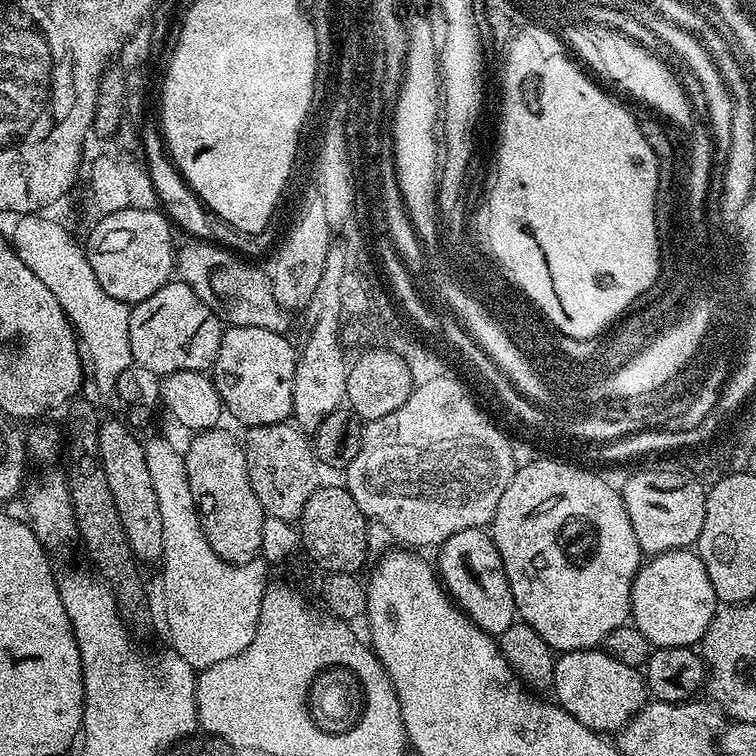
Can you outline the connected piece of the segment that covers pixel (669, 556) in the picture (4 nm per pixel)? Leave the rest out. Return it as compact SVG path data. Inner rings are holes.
M679 548L641 563L632 583L630 620L653 646L691 648L699 645L717 611L718 601L714 586L710 586L710 574L706 574L706 566L695 551Z

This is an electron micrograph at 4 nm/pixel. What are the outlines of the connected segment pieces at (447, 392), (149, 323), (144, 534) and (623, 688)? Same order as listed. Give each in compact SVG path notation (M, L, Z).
M435 380L435 383L428 384L428 387L413 387L410 398L398 406L398 410L386 414L386 418L367 421L362 434L362 446L358 446L358 454L354 454L354 462L350 462L343 473L343 483L346 485L348 493L358 502L358 510L367 516L369 520L382 522L386 530L390 530L393 541L402 543L412 550L424 550L420 548L432 548L444 544L446 538L458 534L458 530L470 530L471 528L484 528L491 525L494 514L498 510L498 502L502 494L506 494L506 486L510 486L512 475L515 474L515 454L514 444L508 436L501 438L485 423L484 417L476 412L472 404L468 403L468 397L460 391L460 385L452 383L450 380Z
M179 282L163 284L154 290L154 294L150 294L150 298L130 308L132 363L161 378L182 370L203 372L211 369L223 337L224 328L214 310L210 310L210 306L206 306L206 302L202 302L190 286Z
M101 419L96 430L102 470L106 470L106 482L110 486L110 494L114 494L114 506L118 506L118 518L122 518L126 542L130 542L130 550L134 550L136 559L148 565L156 564L163 554L162 517L149 467L146 466L144 445L136 436L139 435L123 419Z
M599 647L562 652L555 661L551 687L551 691L556 692L555 703L590 730L601 734L619 733L649 699L641 669L626 666L626 662Z

